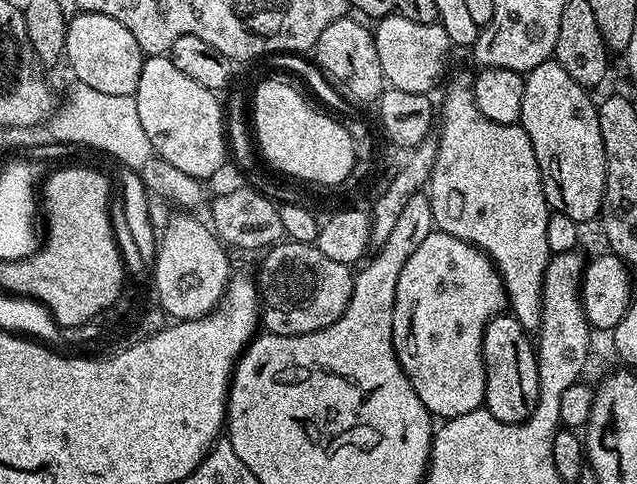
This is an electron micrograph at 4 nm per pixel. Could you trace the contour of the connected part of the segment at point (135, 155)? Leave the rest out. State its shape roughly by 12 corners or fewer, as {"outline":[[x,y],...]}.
{"outline":[[74,83],[47,127],[139,170],[152,146],[134,95]]}

